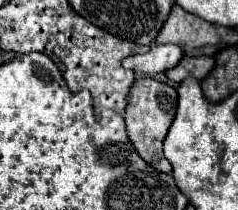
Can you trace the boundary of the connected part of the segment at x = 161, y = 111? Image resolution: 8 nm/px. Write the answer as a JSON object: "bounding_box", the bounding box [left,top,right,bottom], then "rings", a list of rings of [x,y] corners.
{"bounding_box":[125,77,177,173],"rings":[[[151,77],[135,79],[135,83],[129,91],[129,103],[127,103],[127,111],[125,111],[127,133],[129,133],[129,139],[131,139],[133,147],[137,149],[137,153],[151,167],[155,167],[163,173],[171,173],[171,163],[163,155],[163,139],[173,123],[175,109],[177,109],[177,91],[171,85],[159,83]]]}

